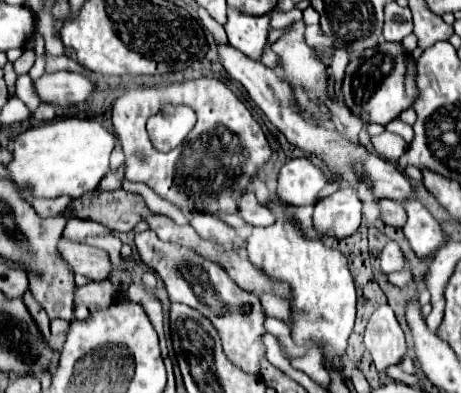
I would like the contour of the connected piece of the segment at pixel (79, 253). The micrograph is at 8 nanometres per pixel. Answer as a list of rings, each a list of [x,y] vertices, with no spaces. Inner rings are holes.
[[[60,239],[58,255],[70,265],[76,277],[76,285],[86,285],[92,281],[104,281],[110,277],[112,265],[104,249],[92,247],[84,241]]]

